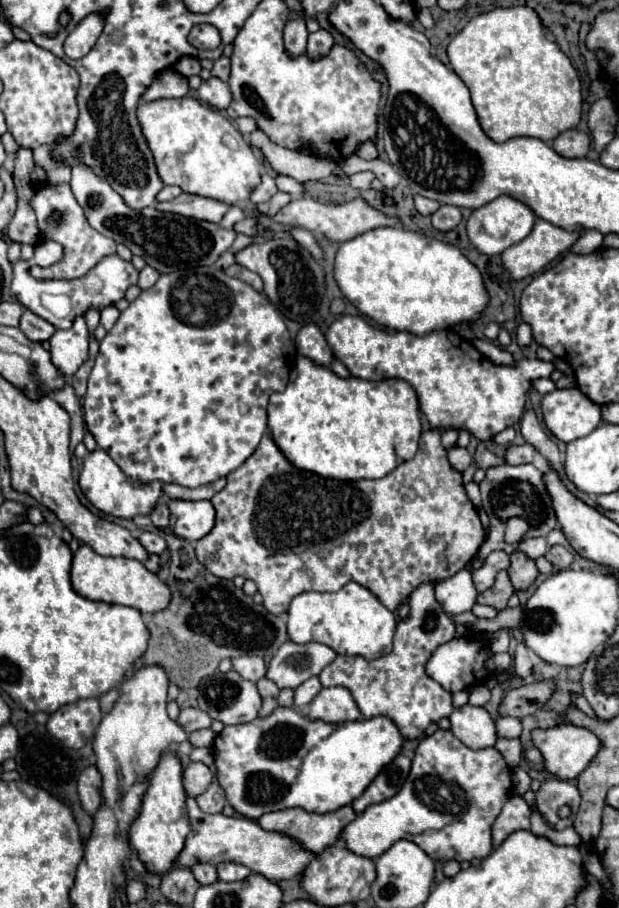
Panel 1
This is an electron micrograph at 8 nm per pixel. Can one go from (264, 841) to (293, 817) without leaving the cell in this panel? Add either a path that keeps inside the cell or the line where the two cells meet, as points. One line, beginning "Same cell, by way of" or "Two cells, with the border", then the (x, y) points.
Two cells, with the border (258, 821), (258, 824), (264, 830), (279, 832), (284, 834), (284, 836), (289, 836), (297, 840), (306, 852), (313, 852), (317, 855)

